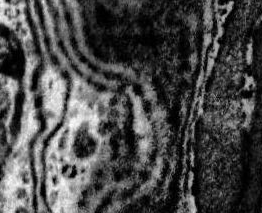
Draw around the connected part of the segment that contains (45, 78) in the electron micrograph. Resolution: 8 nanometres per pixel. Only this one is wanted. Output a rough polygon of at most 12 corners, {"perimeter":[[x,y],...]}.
{"perimeter":[[48,50],[36,90],[42,96],[42,138],[64,118],[68,78]]}

